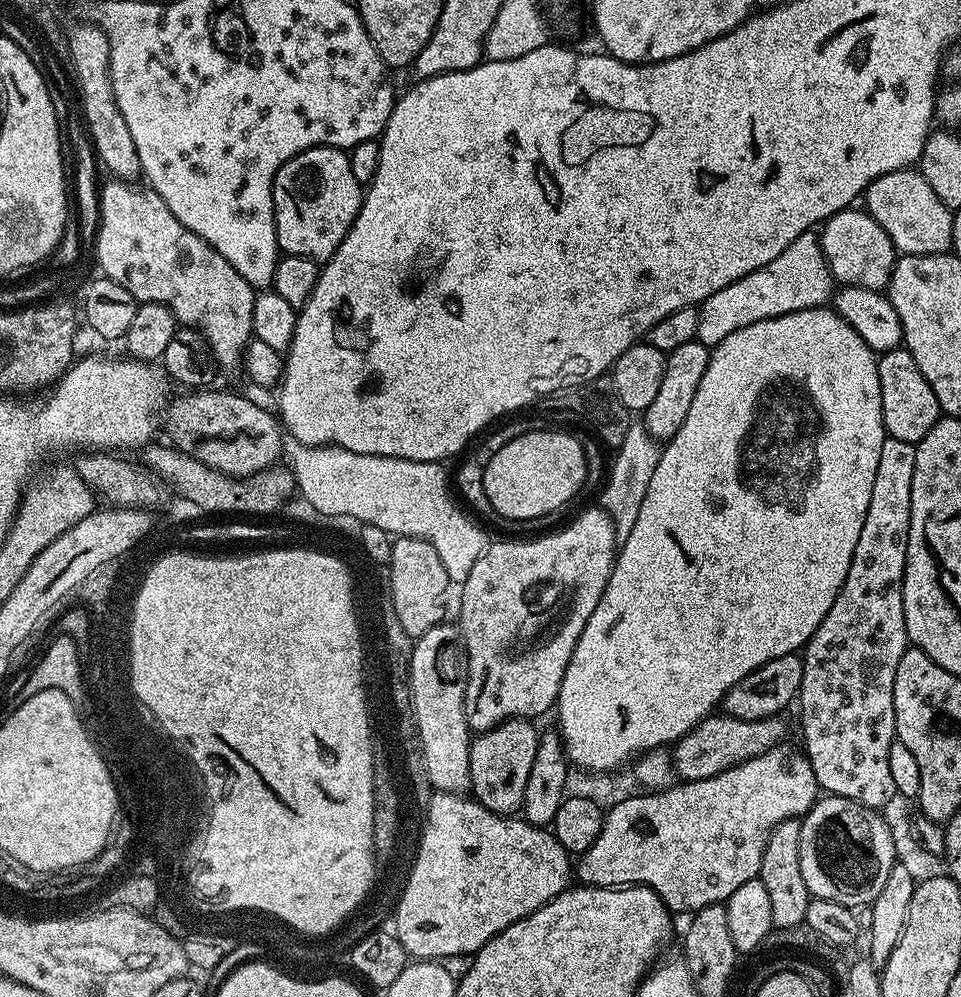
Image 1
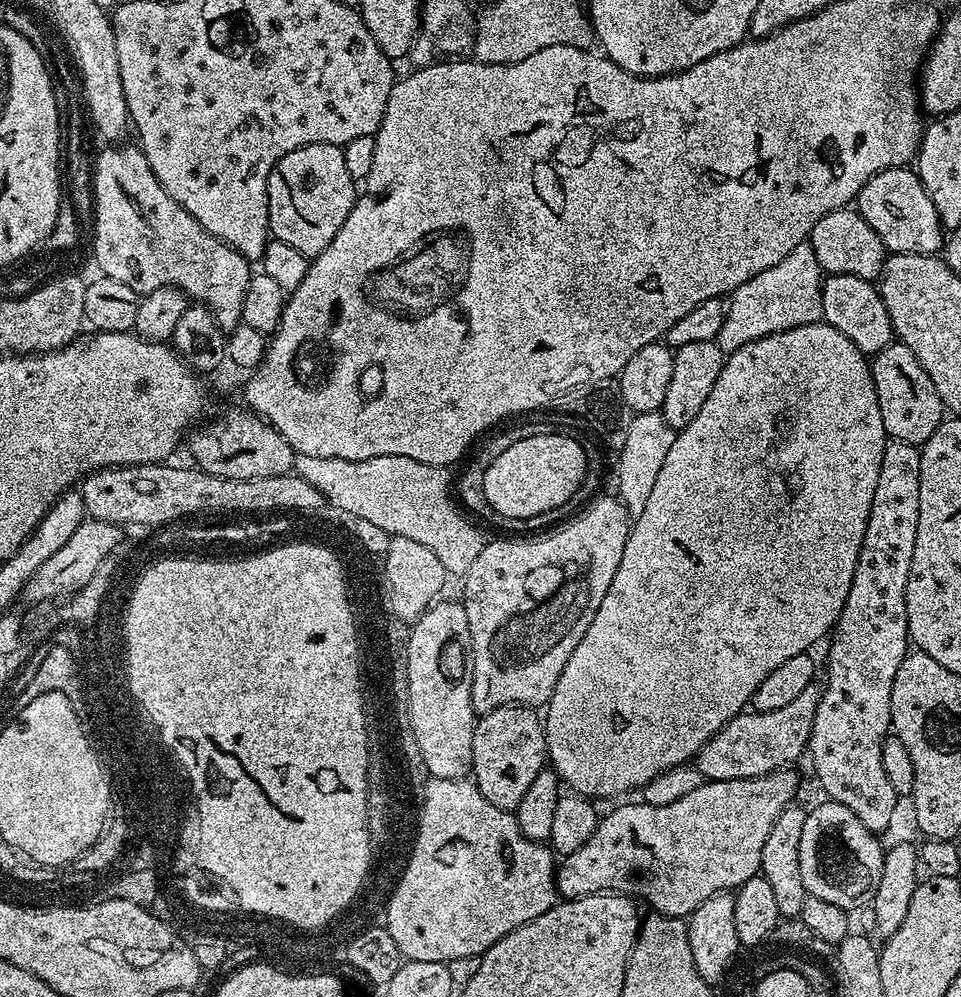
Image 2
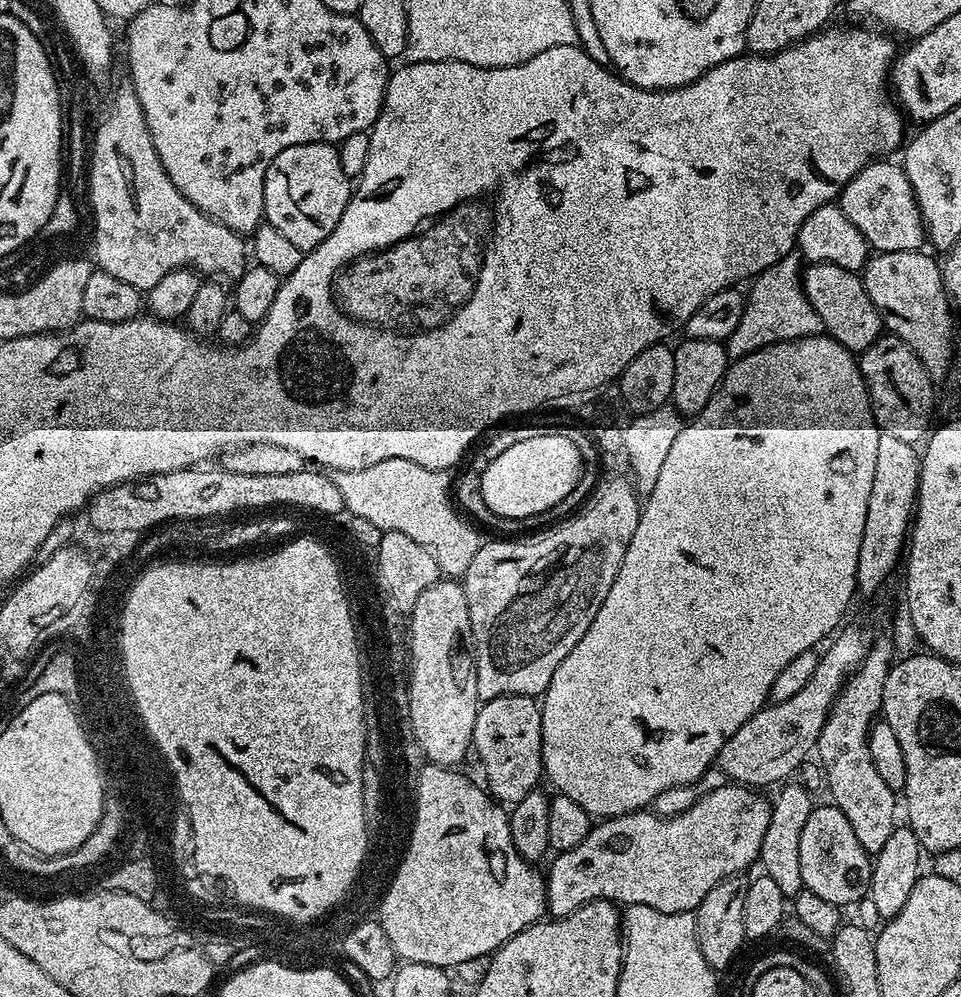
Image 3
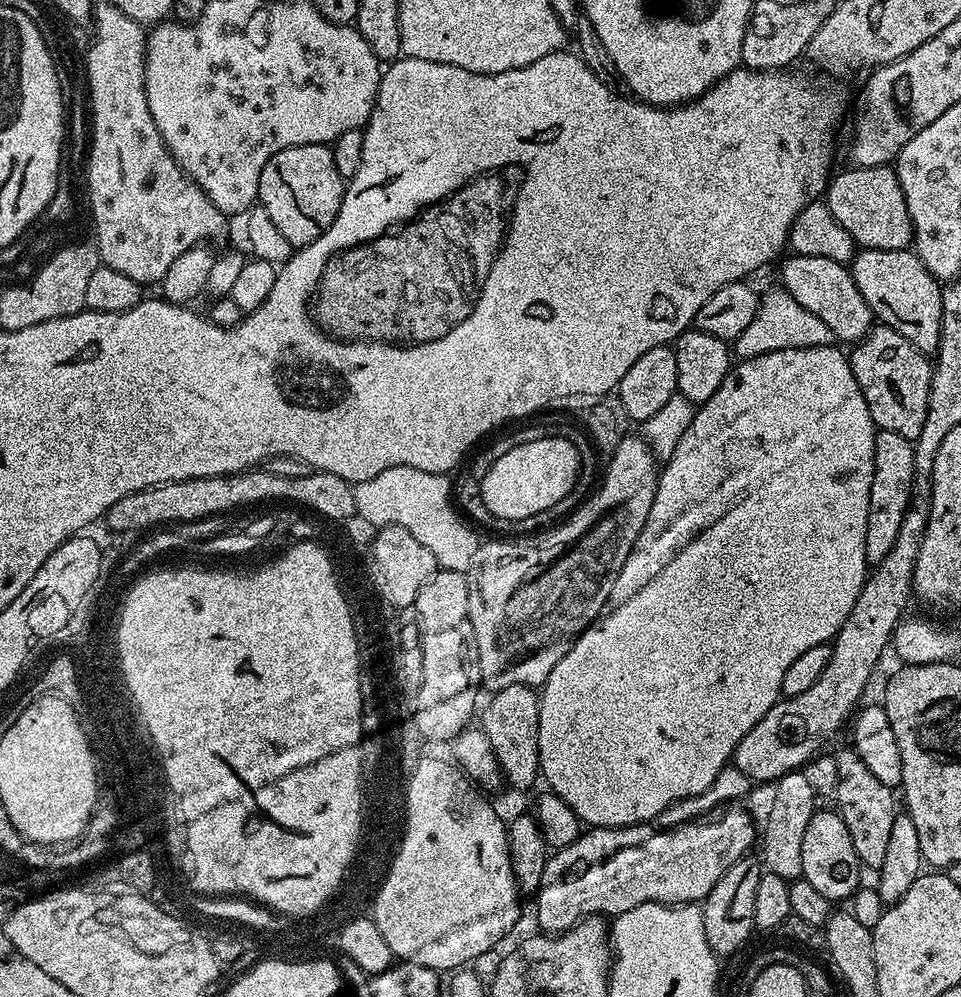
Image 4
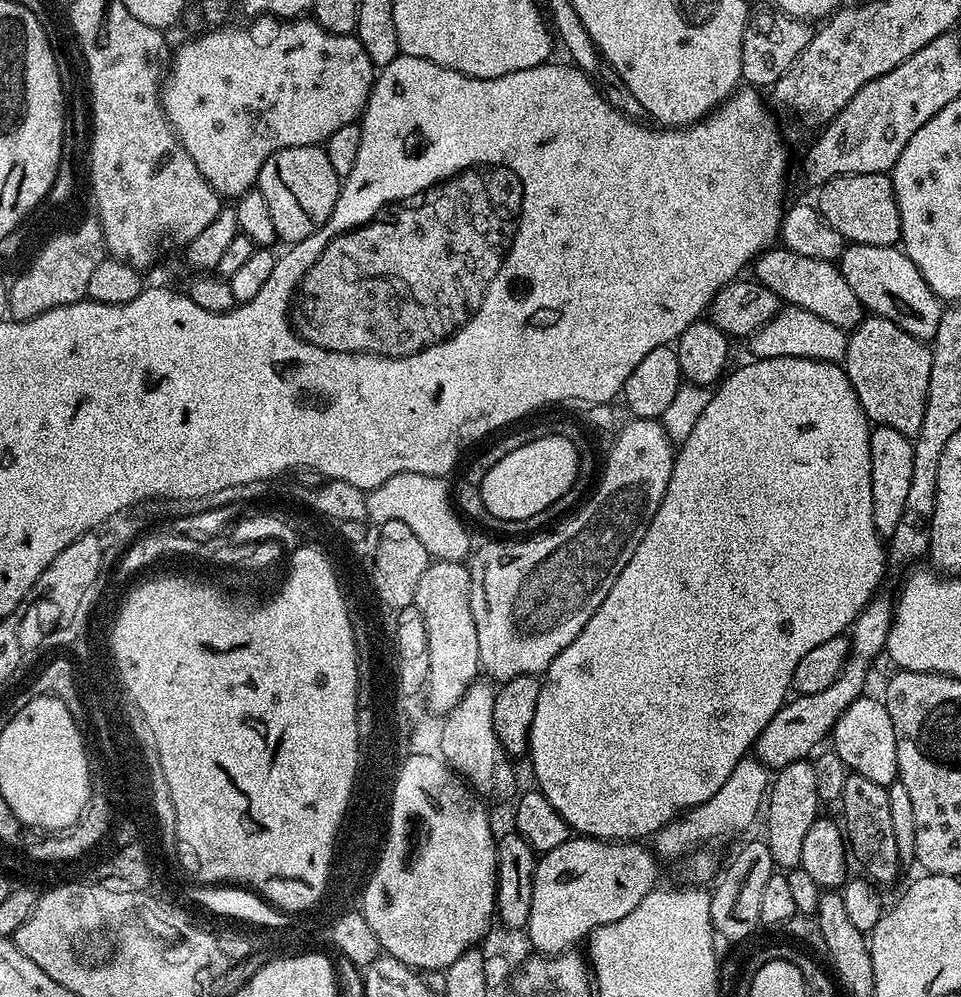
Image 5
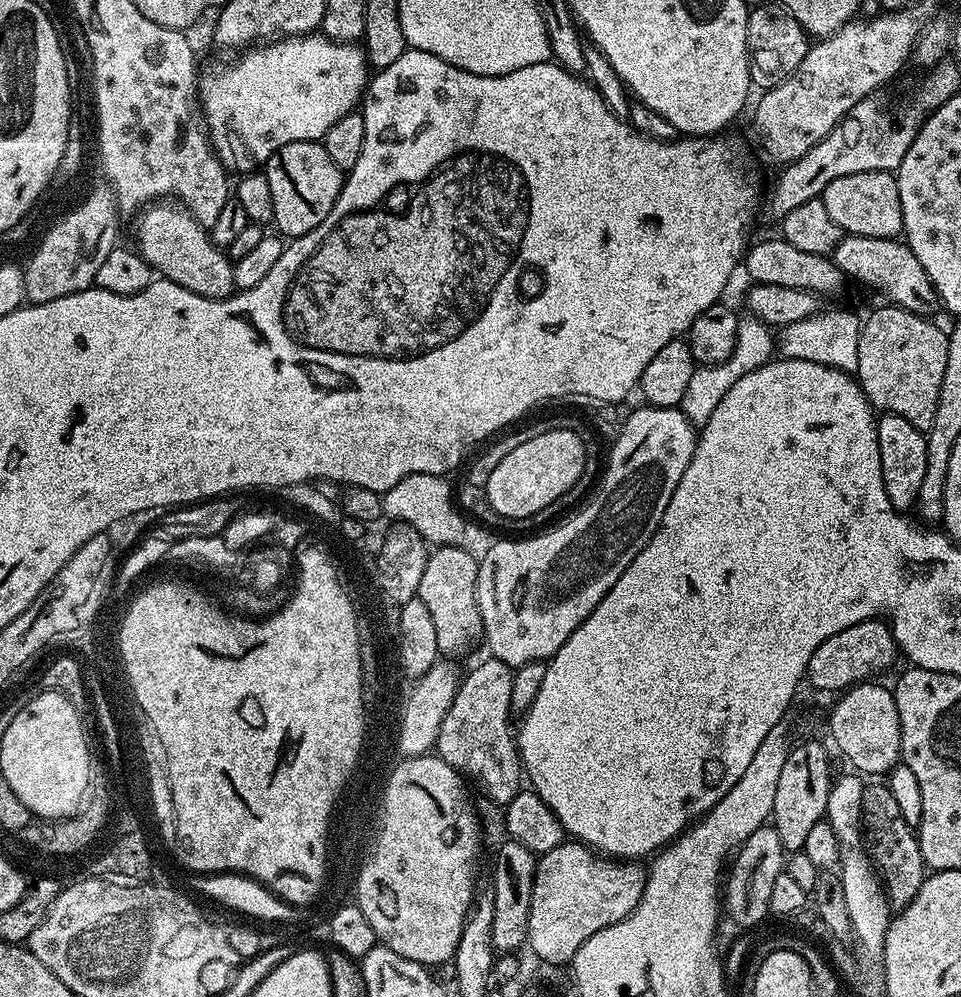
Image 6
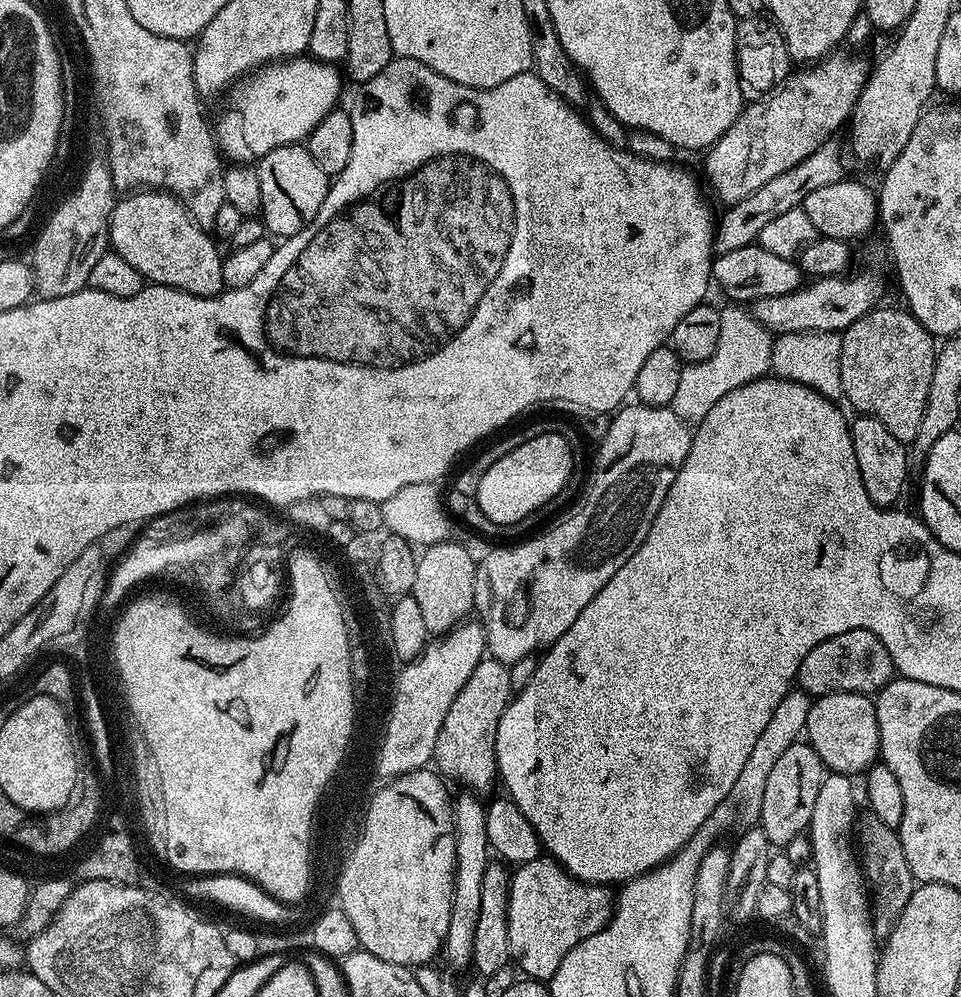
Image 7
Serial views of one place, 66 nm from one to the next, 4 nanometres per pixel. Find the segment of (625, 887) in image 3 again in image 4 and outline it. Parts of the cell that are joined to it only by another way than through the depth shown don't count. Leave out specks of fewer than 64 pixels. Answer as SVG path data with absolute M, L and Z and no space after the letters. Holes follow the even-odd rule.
M740 806L725 807L711 818L700 818L677 828L665 827L664 832L652 827L656 826L647 823L621 828L589 827L581 831L579 838L570 846L555 849L542 870L540 889L534 894L539 931L559 934L570 930L587 916L615 918L626 910L634 910L634 906L639 904L700 904L710 890L714 890L718 878L722 878L734 862L749 855L753 851L752 843L758 840L757 825L756 828L752 825L751 814L743 812Z

